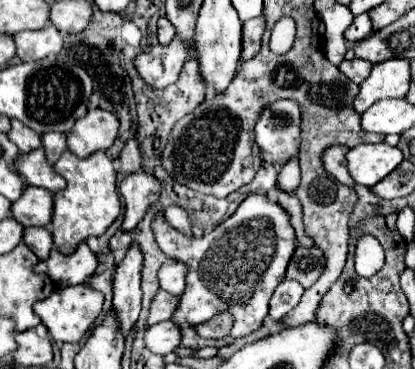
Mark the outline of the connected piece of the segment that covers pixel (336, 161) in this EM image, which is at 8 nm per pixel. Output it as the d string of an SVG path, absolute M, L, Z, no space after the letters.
M330 146L326 152L324 152L324 168L336 178L340 180L342 184L346 186L356 186L356 182L352 180L352 176L348 176L348 168L346 168L346 154L348 154L348 148L344 146Z

